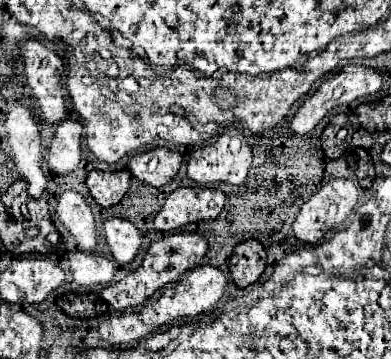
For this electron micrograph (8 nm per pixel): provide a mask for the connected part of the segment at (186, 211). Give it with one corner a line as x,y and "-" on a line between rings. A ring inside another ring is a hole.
178,188
174,190
162,210
156,214
156,230
176,230
192,222
218,218
224,206
224,194
218,188

